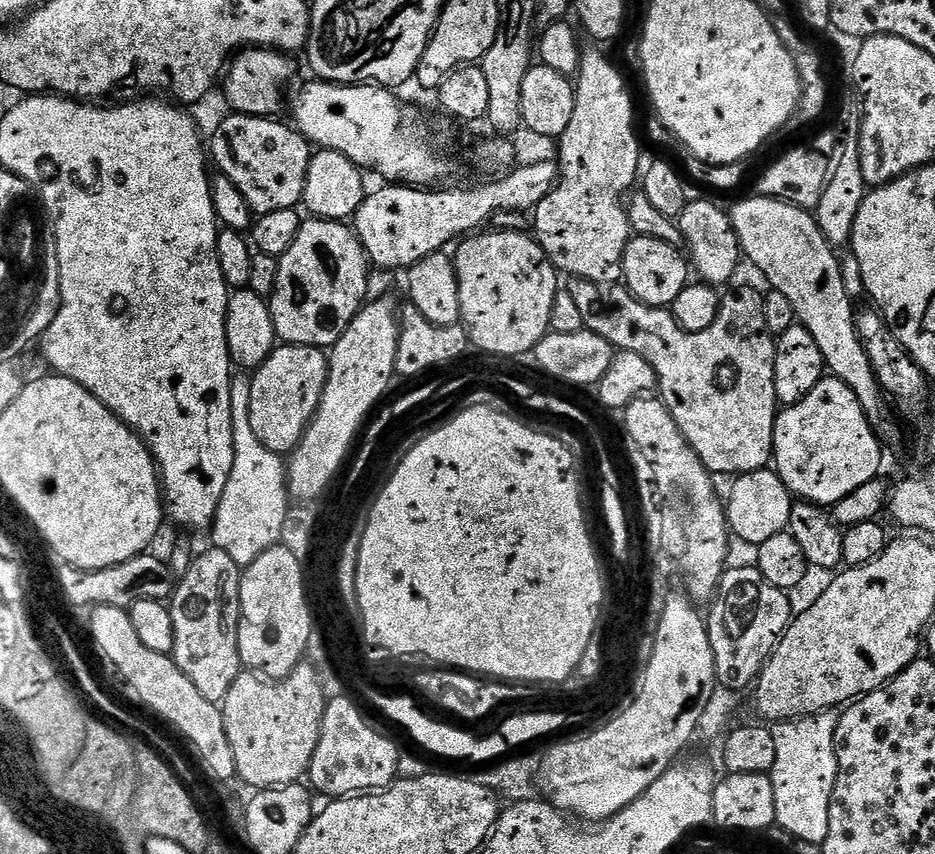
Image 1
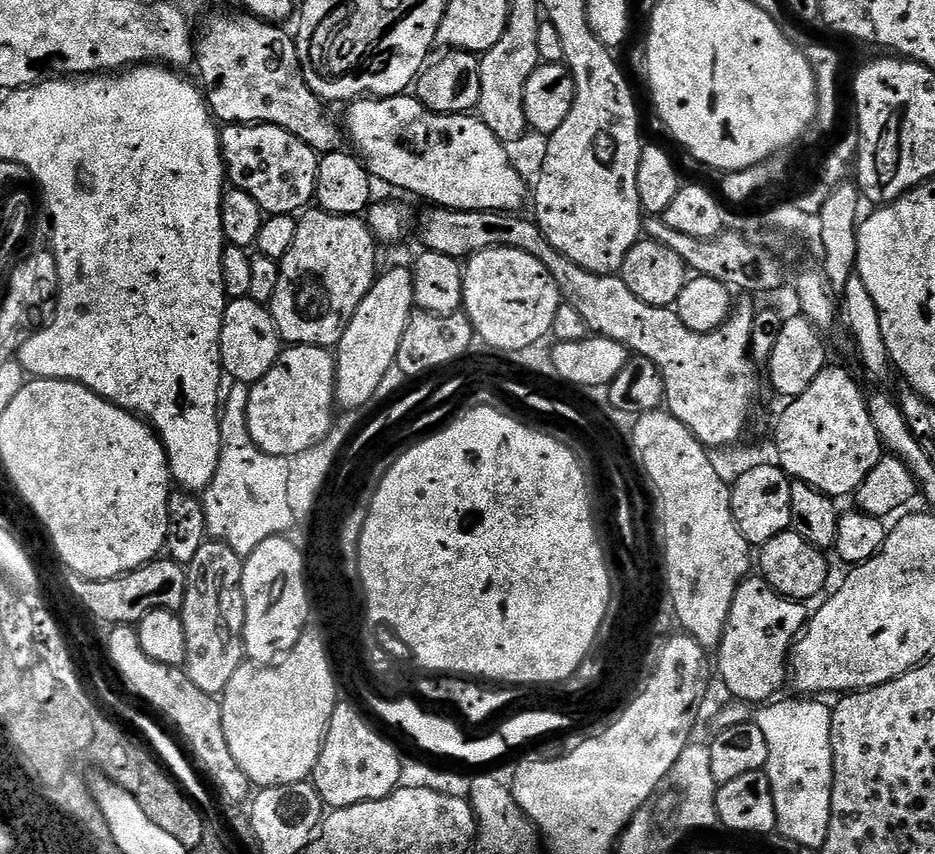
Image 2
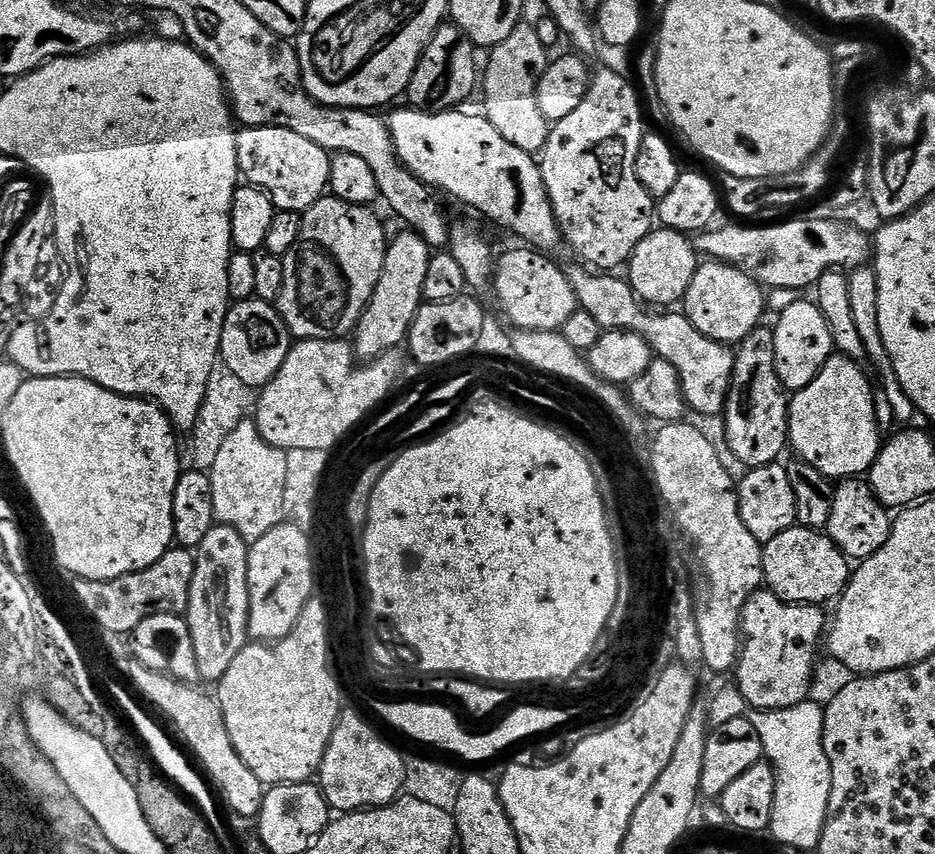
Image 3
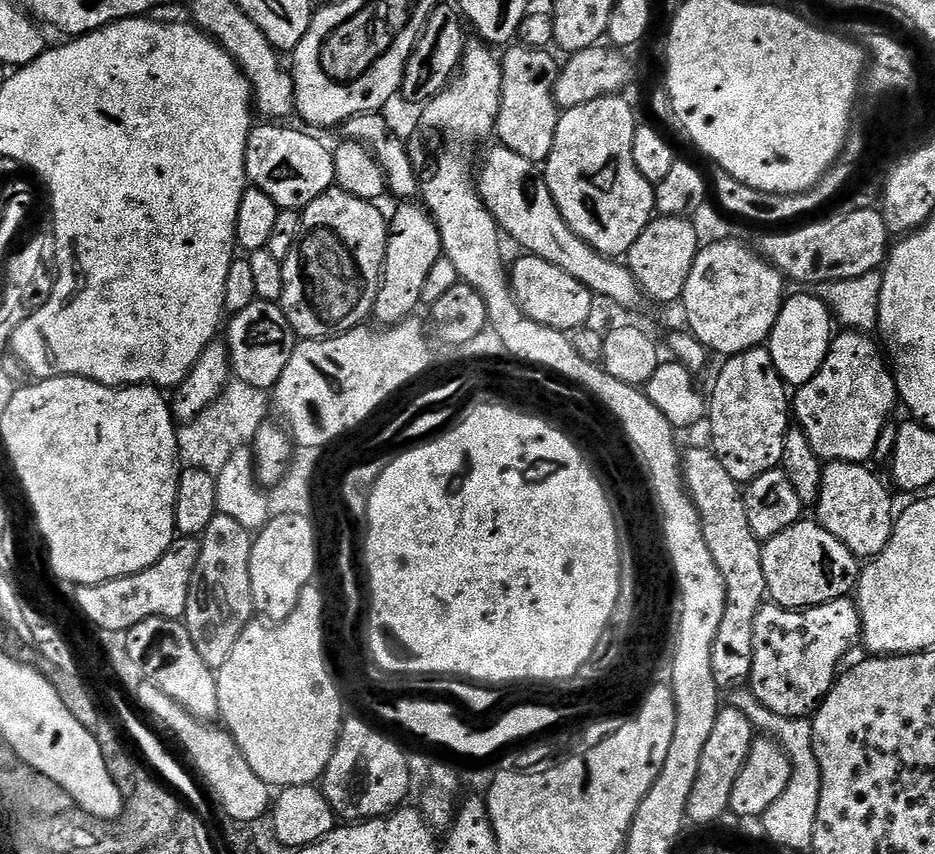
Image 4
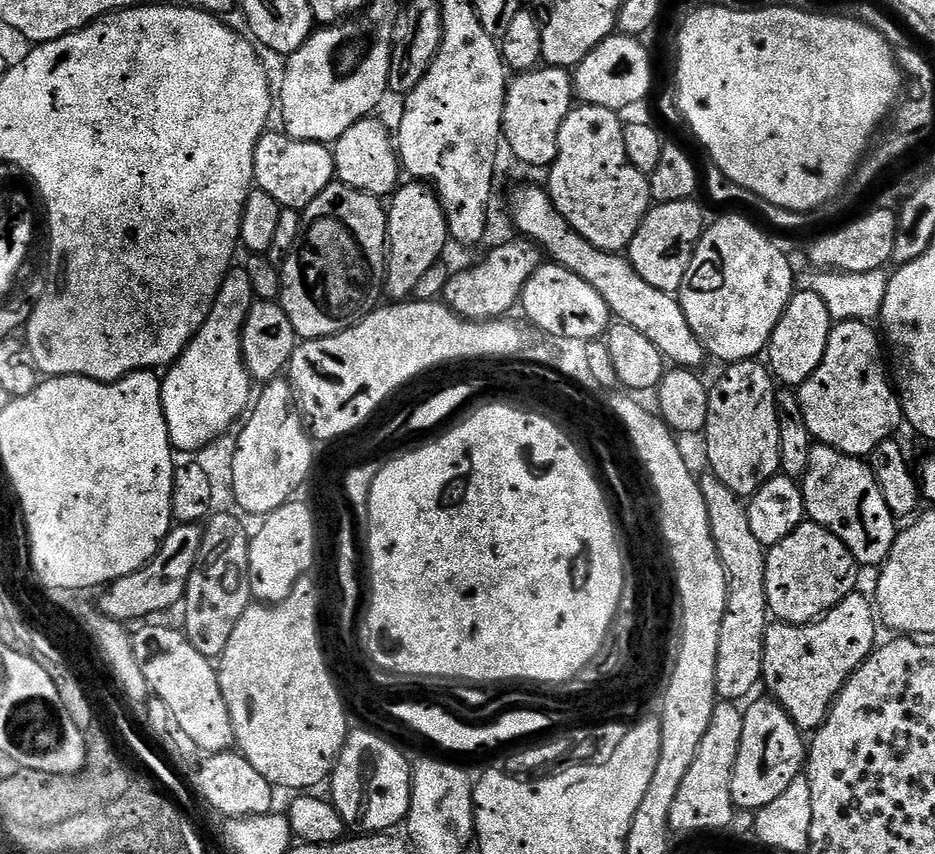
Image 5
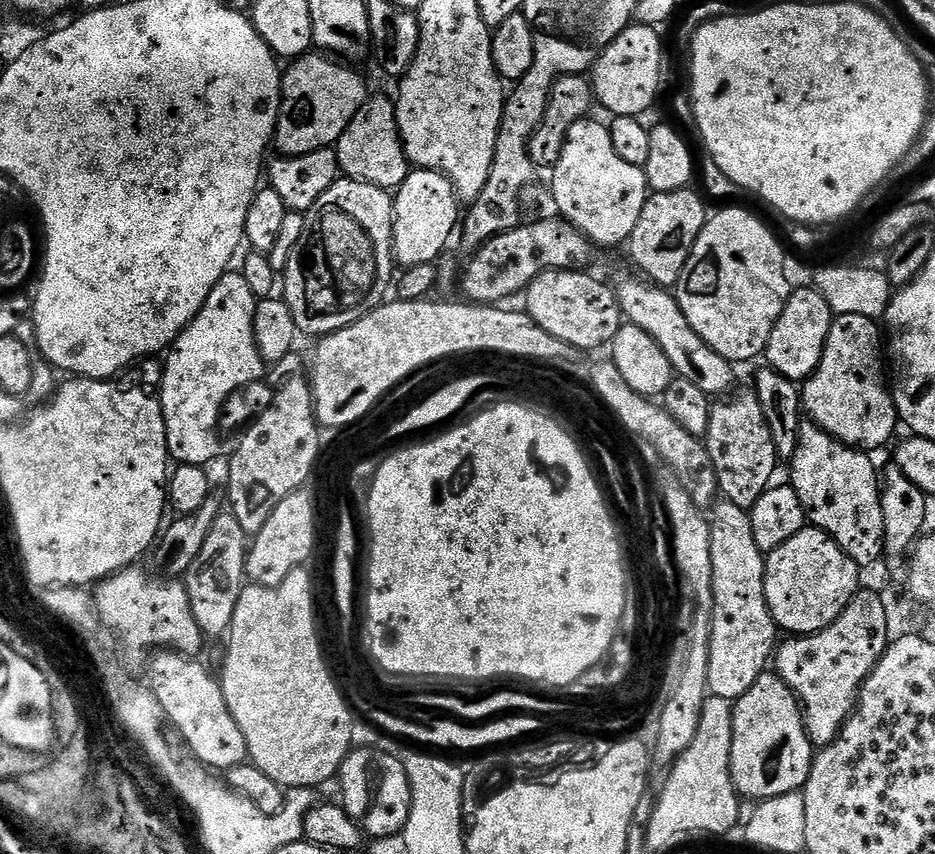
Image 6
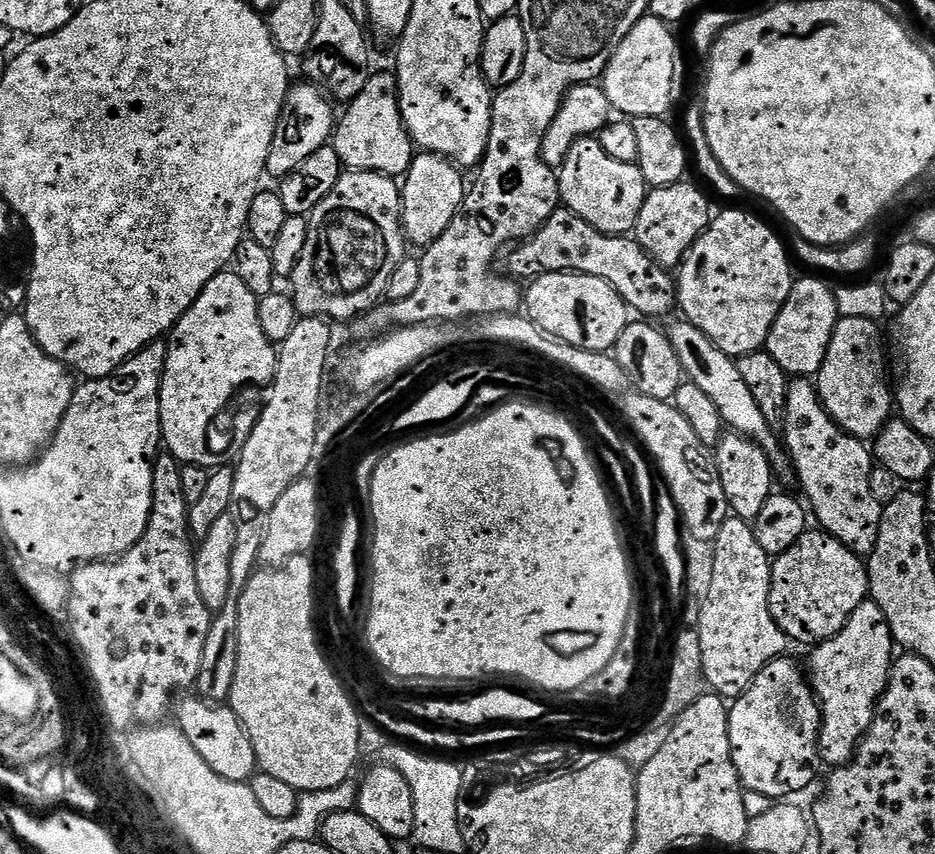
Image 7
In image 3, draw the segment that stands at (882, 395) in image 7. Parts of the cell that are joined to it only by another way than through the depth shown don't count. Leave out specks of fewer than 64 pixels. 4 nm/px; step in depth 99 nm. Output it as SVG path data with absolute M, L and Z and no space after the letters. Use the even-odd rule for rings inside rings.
M834 354L822 366L818 378L814 378L814 382L810 382L810 386L801 392L795 393L788 405L788 443L791 451L796 451L795 455L799 459L814 466L818 474L833 482L863 477L880 453L882 429L874 418L877 393L872 392L872 384L862 369L859 363L849 357Z

